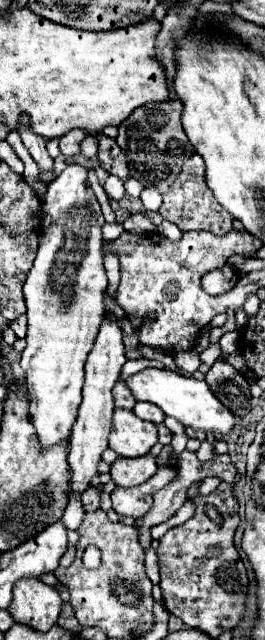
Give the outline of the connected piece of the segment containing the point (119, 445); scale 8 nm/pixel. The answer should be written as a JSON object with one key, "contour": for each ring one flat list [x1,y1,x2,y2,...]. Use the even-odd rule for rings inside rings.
{"contour":[[115,408,109,448,113,448,123,458,139,458,149,454,151,446,157,442,157,426,153,422,143,422,133,410]]}

